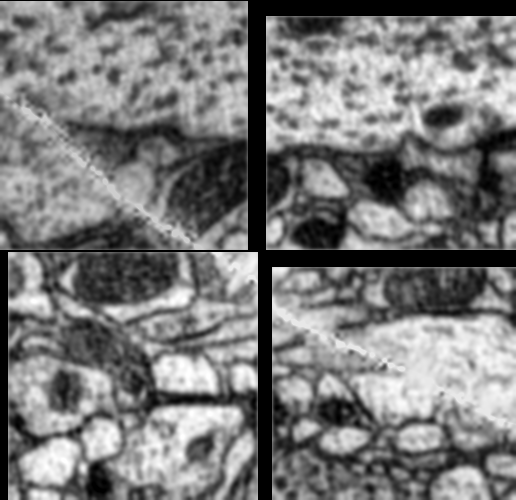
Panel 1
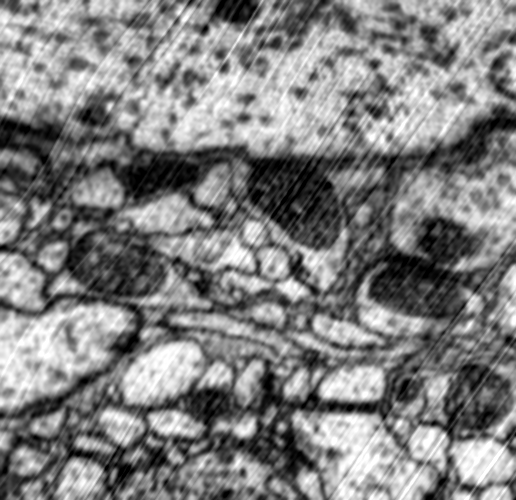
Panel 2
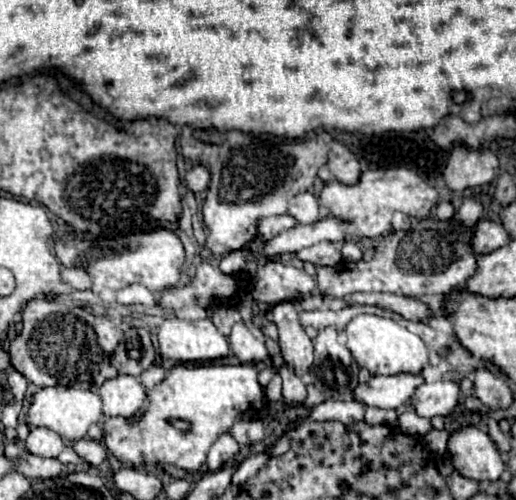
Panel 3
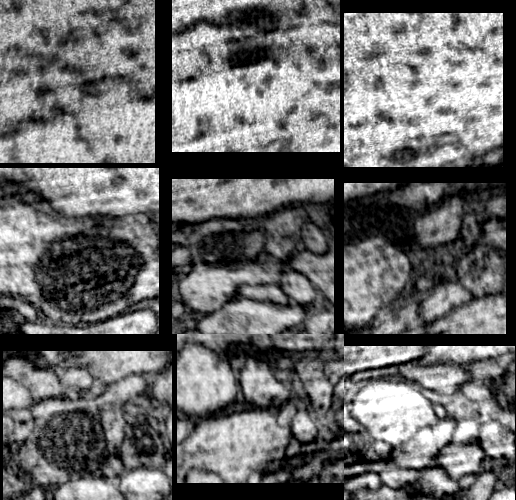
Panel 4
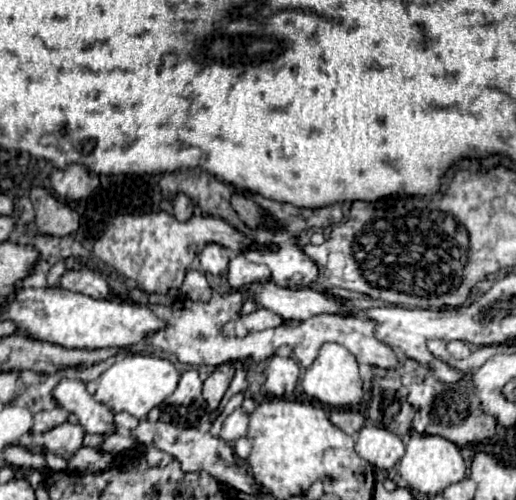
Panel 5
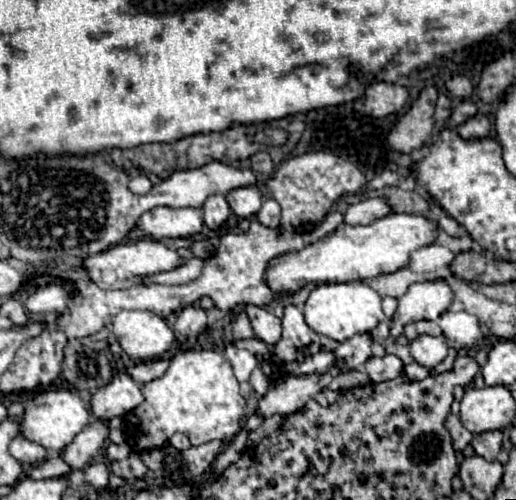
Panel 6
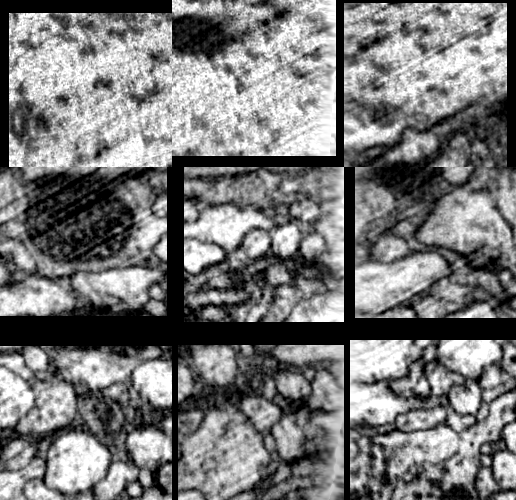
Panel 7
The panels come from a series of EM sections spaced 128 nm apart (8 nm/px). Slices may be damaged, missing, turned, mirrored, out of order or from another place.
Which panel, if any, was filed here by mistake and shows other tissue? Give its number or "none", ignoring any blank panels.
none

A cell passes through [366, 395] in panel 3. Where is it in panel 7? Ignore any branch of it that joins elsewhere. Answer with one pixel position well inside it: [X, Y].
[468, 351]

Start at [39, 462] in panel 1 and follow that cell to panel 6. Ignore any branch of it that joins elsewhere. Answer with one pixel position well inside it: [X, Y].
[55, 416]

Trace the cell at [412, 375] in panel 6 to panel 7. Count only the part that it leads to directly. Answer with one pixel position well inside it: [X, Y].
[457, 422]

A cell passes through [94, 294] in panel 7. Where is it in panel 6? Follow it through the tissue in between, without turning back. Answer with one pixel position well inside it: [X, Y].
[123, 266]

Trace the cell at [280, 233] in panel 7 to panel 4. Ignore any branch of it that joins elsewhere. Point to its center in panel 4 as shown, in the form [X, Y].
[298, 288]

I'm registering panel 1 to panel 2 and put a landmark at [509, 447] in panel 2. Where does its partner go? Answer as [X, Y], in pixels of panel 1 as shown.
[33, 446]

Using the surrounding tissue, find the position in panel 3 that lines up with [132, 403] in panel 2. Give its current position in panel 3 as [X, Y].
[412, 377]

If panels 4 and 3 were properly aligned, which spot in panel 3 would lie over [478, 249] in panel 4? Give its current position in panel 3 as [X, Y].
[513, 197]

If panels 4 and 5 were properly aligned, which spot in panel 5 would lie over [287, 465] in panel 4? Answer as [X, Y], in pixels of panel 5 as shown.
[252, 460]

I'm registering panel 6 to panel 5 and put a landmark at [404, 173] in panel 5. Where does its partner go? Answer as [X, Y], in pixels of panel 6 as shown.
[45, 124]

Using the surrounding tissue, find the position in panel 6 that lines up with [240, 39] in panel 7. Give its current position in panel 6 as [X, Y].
[202, 3]

